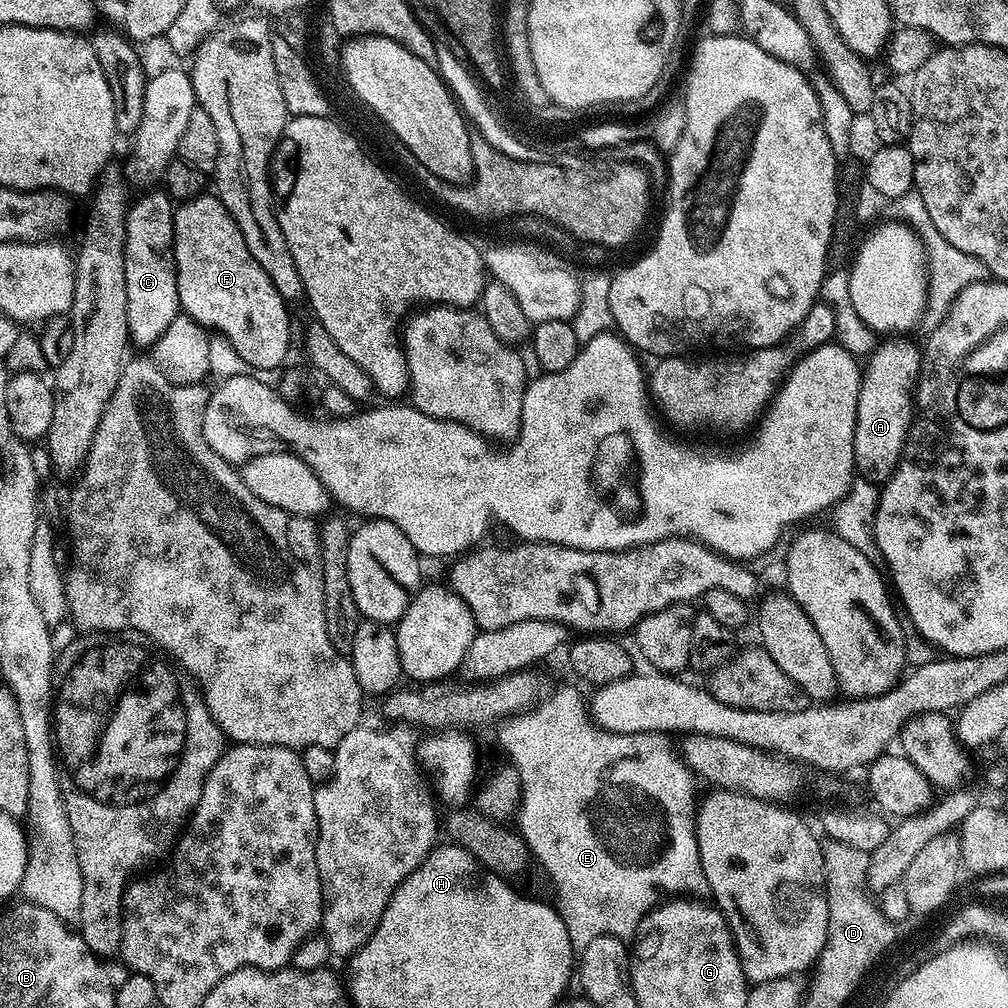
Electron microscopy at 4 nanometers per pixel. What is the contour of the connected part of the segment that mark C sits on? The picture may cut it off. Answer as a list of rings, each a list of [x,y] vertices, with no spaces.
[[[148,192],[128,209],[124,269],[126,270],[126,322],[131,343],[145,350],[167,332],[167,327],[181,311],[176,281],[176,259],[172,243],[174,201],[167,192]]]

